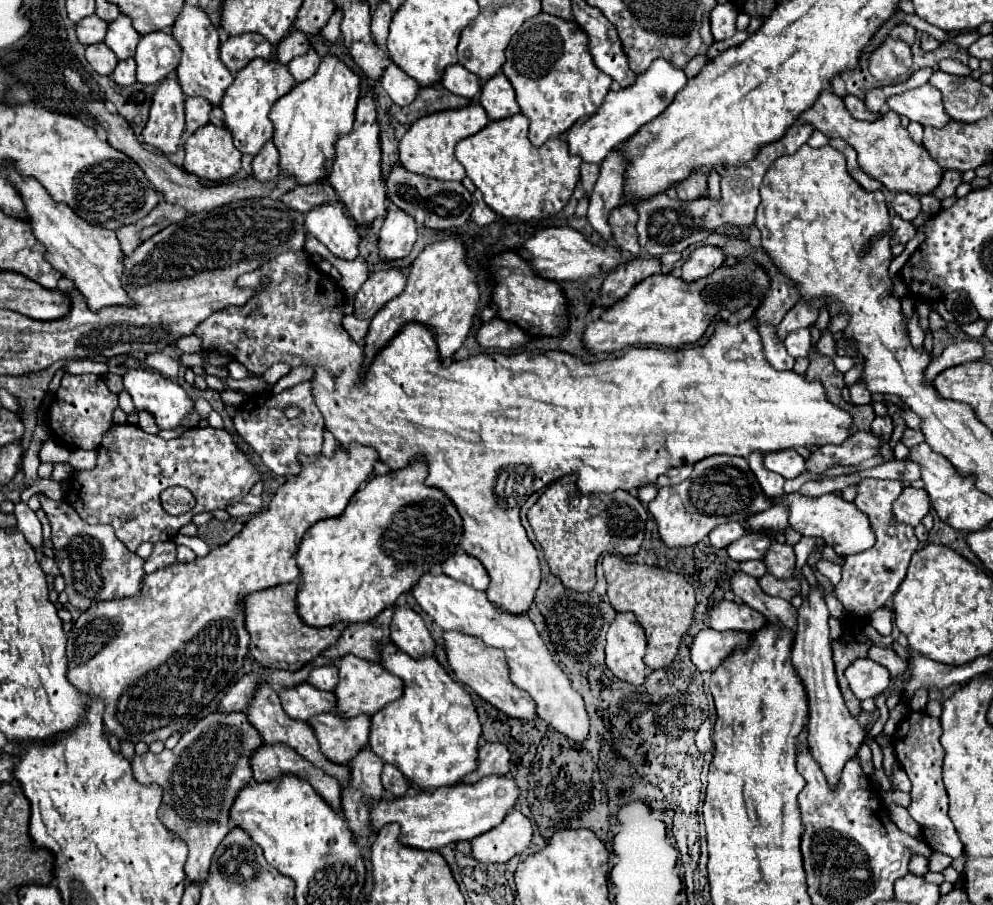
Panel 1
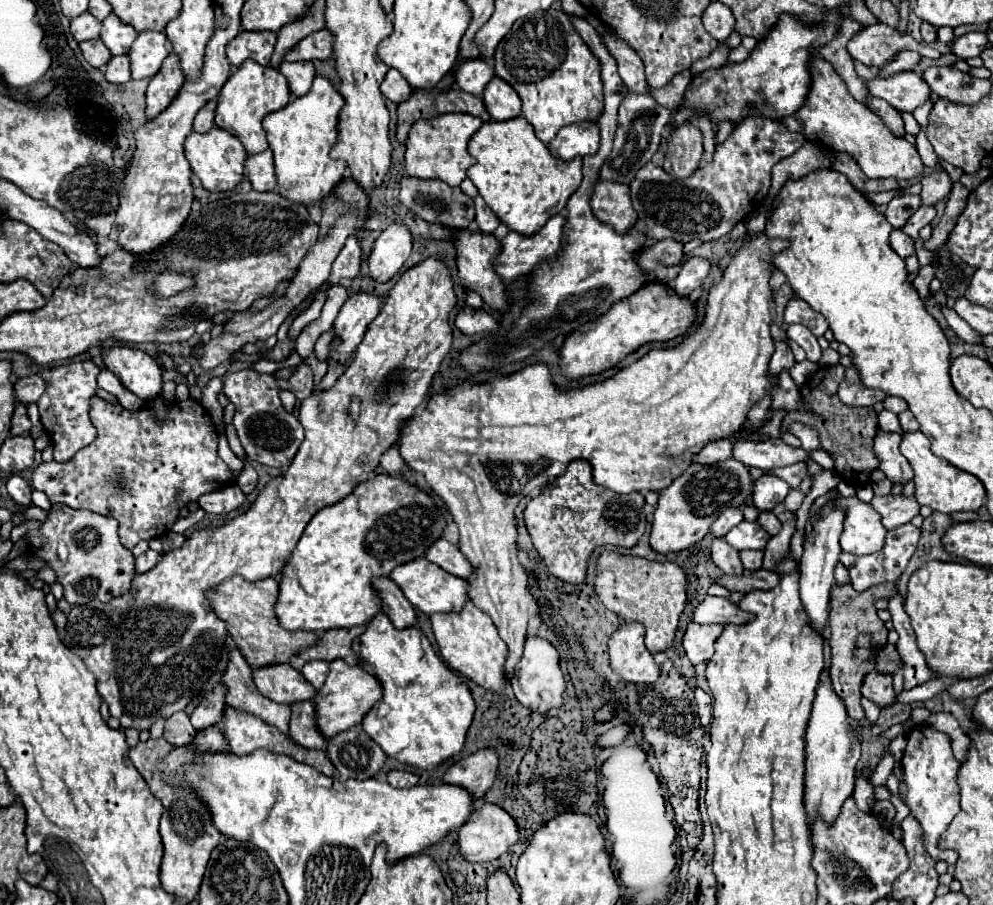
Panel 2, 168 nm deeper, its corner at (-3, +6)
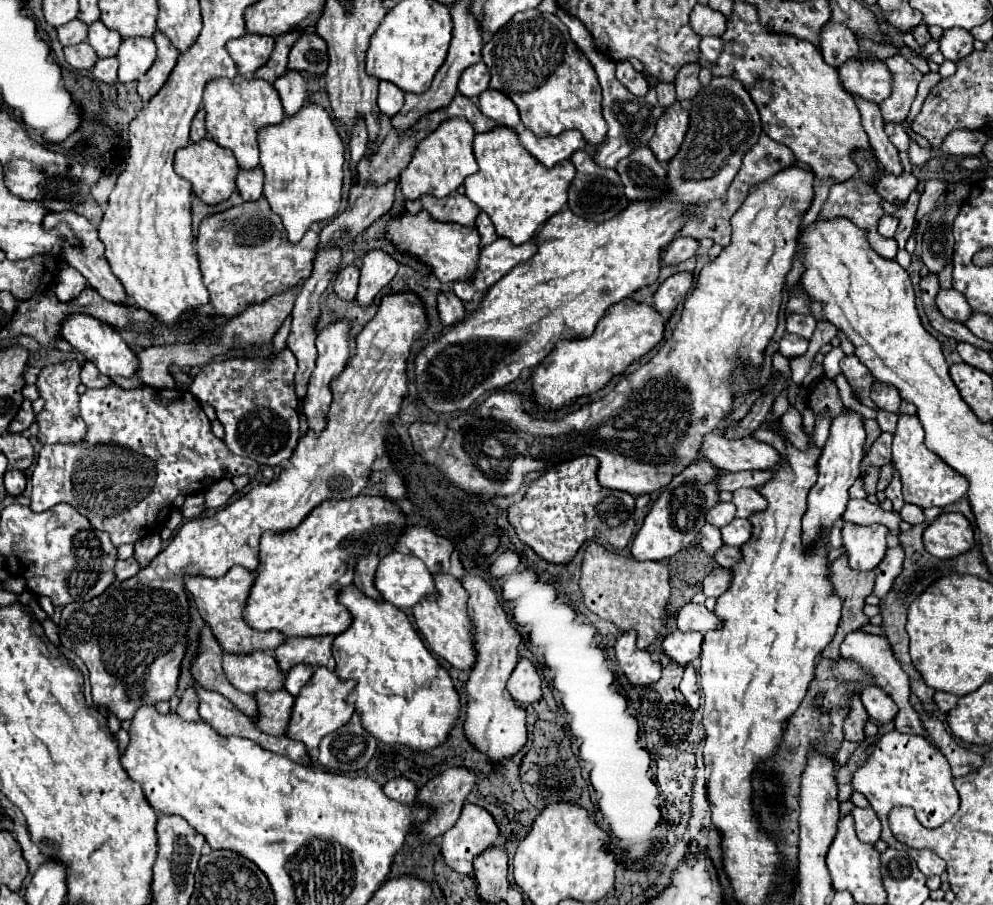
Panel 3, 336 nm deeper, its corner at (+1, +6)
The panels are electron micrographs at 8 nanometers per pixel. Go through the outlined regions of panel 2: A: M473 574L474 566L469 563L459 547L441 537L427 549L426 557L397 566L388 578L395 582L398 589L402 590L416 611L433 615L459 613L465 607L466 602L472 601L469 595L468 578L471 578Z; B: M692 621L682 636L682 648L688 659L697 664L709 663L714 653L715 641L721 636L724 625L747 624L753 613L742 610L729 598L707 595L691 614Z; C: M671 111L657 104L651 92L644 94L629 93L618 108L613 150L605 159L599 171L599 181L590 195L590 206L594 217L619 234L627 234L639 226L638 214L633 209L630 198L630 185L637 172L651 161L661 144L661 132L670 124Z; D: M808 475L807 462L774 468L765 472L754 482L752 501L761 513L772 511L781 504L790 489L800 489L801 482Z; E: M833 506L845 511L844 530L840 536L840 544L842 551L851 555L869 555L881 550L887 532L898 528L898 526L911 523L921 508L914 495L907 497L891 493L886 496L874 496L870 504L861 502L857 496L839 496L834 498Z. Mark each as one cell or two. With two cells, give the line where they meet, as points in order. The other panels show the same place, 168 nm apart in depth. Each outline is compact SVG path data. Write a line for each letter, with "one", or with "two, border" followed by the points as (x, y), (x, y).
A: two, border (425, 557), (447, 572), (467, 580)
B: two, border (691, 621), (705, 624), (721, 623), (723, 625)
C: two, border (599, 180), (614, 181), (629, 185)
D: two, border (769, 473), (780, 477), (790, 488)
E: two, border (869, 504), (880, 516), (882, 525), (887, 531)

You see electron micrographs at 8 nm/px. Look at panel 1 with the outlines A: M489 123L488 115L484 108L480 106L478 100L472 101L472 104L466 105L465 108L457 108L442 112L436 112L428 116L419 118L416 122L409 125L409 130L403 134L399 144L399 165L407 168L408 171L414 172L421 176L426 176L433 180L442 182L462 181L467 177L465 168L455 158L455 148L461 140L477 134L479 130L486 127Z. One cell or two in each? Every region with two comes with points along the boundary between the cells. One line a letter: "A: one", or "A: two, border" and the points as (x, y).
A: one

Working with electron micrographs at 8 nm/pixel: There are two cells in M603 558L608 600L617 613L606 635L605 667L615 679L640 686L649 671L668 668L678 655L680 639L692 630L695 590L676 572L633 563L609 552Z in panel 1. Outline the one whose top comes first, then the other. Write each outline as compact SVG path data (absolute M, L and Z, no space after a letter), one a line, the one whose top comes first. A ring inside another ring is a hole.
M614 553L603 555L602 566L607 585L608 600L616 613L631 612L644 629L647 648L644 664L649 671L665 669L678 655L680 639L692 630L695 590L676 572L627 561Z
M631 612L617 613L606 635L605 667L615 679L627 684L645 684L649 670L644 664L647 639Z

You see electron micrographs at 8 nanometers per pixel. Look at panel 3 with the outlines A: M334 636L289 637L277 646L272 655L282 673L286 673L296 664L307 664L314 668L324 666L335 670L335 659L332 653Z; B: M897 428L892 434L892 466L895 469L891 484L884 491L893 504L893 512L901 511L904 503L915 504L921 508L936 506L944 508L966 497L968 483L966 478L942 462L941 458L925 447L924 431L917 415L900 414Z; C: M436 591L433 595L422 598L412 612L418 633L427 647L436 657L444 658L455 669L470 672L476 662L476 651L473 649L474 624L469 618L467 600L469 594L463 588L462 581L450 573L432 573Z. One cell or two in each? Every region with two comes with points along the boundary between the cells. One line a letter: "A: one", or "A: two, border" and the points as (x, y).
A: one
B: two, border (895, 473), (898, 475), (901, 484), (904, 502)
C: one

